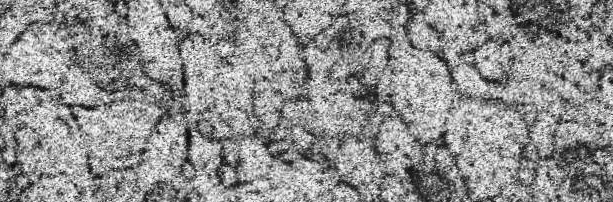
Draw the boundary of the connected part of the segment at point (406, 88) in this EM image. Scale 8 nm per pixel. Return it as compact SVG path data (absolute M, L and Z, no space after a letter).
M398 33L390 39L390 59L382 77L374 85L374 91L404 119L414 141L434 143L444 135L444 121L450 113L454 93L448 65L438 53L416 49L406 33Z

